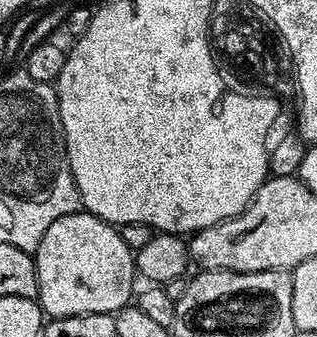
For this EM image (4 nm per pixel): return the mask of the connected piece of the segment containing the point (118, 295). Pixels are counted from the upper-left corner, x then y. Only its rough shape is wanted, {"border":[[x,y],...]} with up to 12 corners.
{"border":[[86,209],[57,217],[33,258],[44,316],[132,302],[133,250]]}

